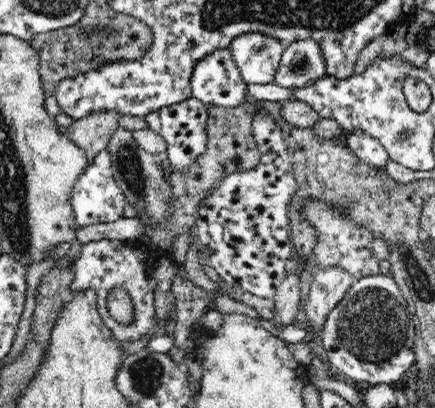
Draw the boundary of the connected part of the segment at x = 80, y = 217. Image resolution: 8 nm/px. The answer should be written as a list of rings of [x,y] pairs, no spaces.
[[[102,150],[94,156],[92,163],[88,163],[84,171],[78,176],[71,191],[71,206],[73,207],[75,222],[78,226],[108,223],[123,217],[123,209],[127,203],[126,196],[117,186],[111,168],[110,152]]]

